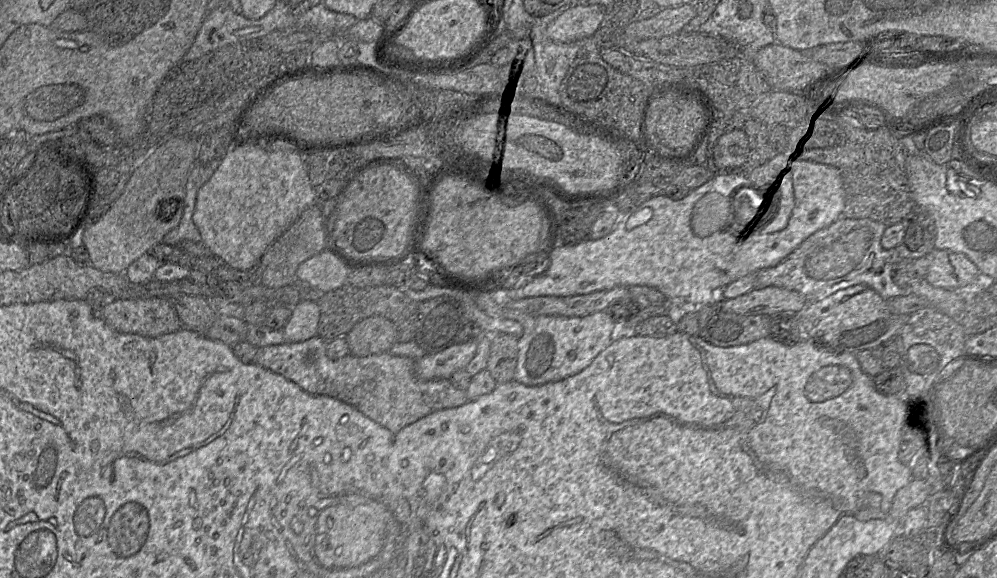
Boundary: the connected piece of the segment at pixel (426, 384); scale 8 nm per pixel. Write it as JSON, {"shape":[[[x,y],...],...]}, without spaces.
{"shape":[[[316,335],[303,342],[265,346],[258,348],[254,363],[293,381],[308,394],[330,396],[355,407],[393,433],[430,413],[468,402],[466,392],[454,387],[449,379],[419,379],[411,358],[384,352],[366,357],[348,354],[332,360],[326,353],[327,343]]]}

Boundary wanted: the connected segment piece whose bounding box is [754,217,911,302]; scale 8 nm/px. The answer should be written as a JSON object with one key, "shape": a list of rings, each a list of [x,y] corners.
{"shape":[[[839,218],[830,226],[816,232],[804,241],[794,252],[777,266],[759,270],[755,273],[755,288],[763,289],[775,286],[801,293],[808,302],[818,302],[834,293],[856,285],[866,285],[875,290],[884,300],[906,296],[909,290],[902,289],[893,281],[894,266],[902,259],[897,249],[885,250],[881,239],[887,226],[881,222],[867,218]]]}

